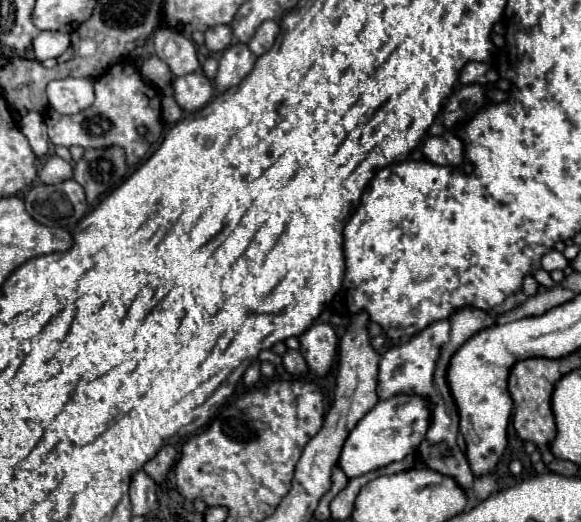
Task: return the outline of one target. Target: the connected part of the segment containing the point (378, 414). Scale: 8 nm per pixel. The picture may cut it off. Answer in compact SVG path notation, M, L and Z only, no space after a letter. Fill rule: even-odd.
M398 394L394 398L382 400L350 432L350 436L344 442L338 466L344 470L348 478L356 478L366 472L384 468L392 462L398 462L420 446L420 442L426 436L428 424L430 424L430 408L424 398Z

